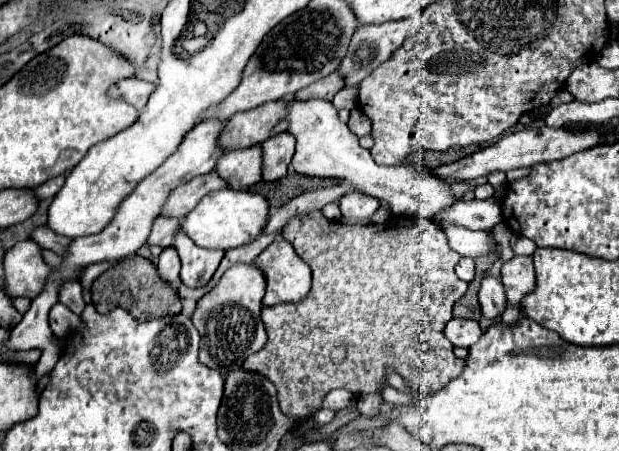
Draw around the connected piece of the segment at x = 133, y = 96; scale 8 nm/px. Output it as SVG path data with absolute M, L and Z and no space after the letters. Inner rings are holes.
M123 79L123 81L117 81L109 87L107 95L111 99L121 99L121 101L127 101L129 105L133 105L135 109L143 109L149 95L153 93L155 85L153 83L147 83L147 81L139 81L139 79Z

